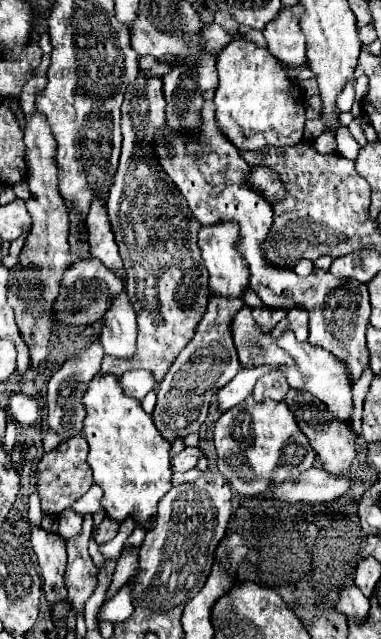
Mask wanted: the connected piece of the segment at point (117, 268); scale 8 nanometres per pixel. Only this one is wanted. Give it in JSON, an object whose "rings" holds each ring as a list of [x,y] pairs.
{"rings":[[[92,204],[90,212],[88,212],[86,224],[88,224],[88,244],[90,244],[92,256],[100,258],[114,272],[124,274],[122,260],[120,260],[120,254],[118,254],[118,246],[114,242],[112,228],[108,224],[106,206]]]}

